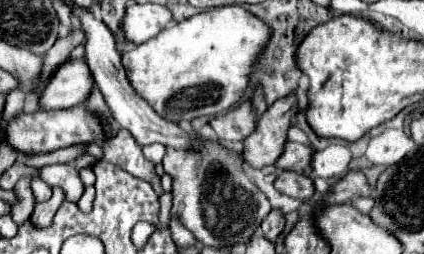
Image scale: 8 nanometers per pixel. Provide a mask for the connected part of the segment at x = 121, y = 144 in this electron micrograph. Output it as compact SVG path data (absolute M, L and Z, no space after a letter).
M119 128L115 136L103 144L103 158L115 166L121 166L123 170L137 178L157 184L155 166L145 160L141 146L135 142L133 134L129 134L123 128Z

